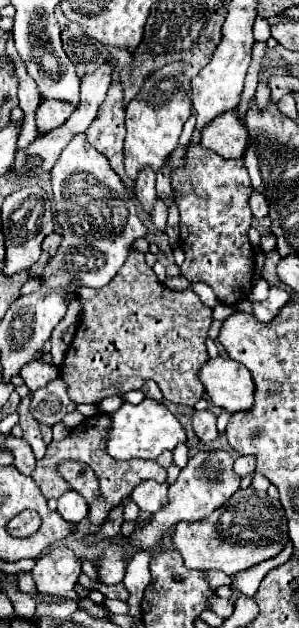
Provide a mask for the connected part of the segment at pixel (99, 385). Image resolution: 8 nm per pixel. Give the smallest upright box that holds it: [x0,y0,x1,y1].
[60,248,212,406]

